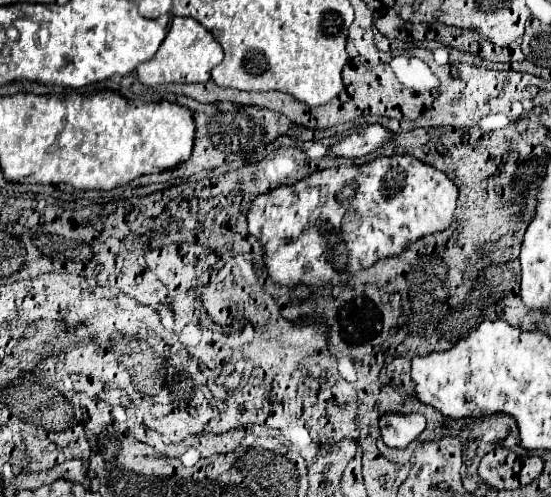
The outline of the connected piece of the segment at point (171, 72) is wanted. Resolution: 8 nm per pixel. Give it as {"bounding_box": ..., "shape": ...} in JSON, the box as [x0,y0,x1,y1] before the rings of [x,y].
{"bounding_box":[137,17,221,87],"shape":[[[175,17],[157,55],[149,63],[137,67],[137,79],[145,87],[157,87],[163,83],[207,83],[213,67],[221,61],[221,45],[213,39],[213,35],[209,35],[209,31],[205,31],[205,27],[201,27],[201,23],[189,17]]]}

